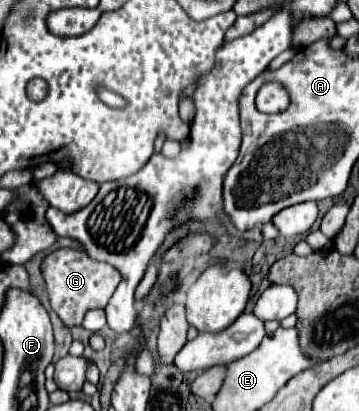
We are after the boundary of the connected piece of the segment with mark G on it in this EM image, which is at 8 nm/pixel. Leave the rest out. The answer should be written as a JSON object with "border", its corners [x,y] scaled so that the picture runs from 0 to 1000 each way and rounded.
{"border":[[[192,601],[142,611],[114,640],[114,664],[120,664],[131,703],[136,703],[142,752],[170,771],[170,781],[187,796],[226,791],[231,766],[248,752],[298,747],[309,718],[320,713],[320,703],[337,684],[337,669],[315,645],[253,630],[231,606],[192,606]]]}

